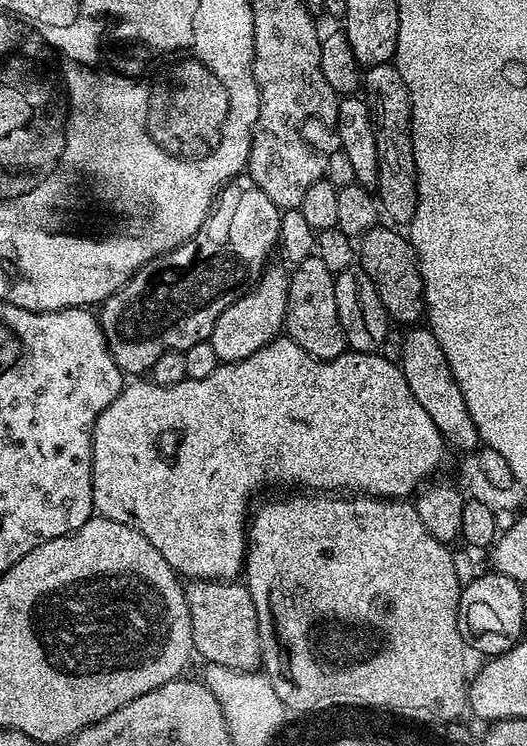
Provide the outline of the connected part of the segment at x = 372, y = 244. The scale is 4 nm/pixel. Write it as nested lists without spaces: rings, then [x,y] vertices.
[[[375,226],[365,232],[358,240],[358,267],[370,274],[370,282],[378,290],[382,298],[382,306],[388,311],[389,317],[400,326],[412,326],[416,320],[425,315],[424,279],[420,273],[420,263],[412,241],[403,231],[395,227]]]

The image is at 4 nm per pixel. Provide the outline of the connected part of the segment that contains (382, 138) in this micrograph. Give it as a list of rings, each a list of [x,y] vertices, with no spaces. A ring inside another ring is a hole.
[[[395,63],[363,69],[362,99],[368,104],[368,117],[372,120],[374,138],[378,142],[378,174],[374,192],[379,207],[385,217],[388,215],[393,220],[389,220],[393,225],[407,226],[412,223],[418,206],[418,182],[412,145],[412,103],[406,82],[402,82],[402,74],[398,74]]]

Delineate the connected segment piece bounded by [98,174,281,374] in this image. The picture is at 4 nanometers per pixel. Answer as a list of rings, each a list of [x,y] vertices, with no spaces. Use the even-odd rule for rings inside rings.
[[[247,174],[229,180],[216,198],[206,222],[198,230],[193,240],[182,246],[155,256],[149,264],[144,264],[110,298],[106,298],[98,308],[100,329],[108,343],[114,362],[125,374],[131,372],[147,373],[152,364],[164,352],[172,349],[183,352],[198,342],[209,339],[214,330],[214,322],[228,304],[251,289],[260,279],[269,263],[268,255],[277,251],[280,243],[280,214],[277,208]]]

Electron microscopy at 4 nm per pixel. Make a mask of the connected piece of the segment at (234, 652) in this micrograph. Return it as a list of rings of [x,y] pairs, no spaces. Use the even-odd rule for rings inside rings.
[[[188,580],[184,584],[184,597],[186,606],[190,610],[190,630],[192,631],[192,647],[197,657],[201,656],[201,661],[226,666],[235,672],[250,672],[261,667],[260,663],[260,635],[256,633],[256,615],[254,614],[254,602],[250,598],[248,585],[243,582],[213,582],[210,580]]]

